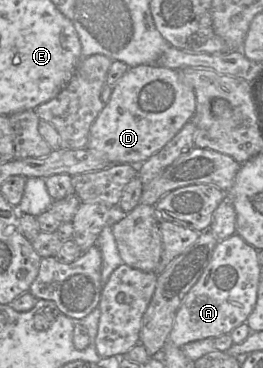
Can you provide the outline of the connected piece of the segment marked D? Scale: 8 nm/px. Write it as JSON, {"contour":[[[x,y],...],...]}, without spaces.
{"contour":[[[157,63],[129,67],[114,85],[109,101],[93,122],[87,147],[111,164],[140,165],[174,138],[182,127],[193,118],[195,111],[195,92],[181,79],[179,71]]]}

